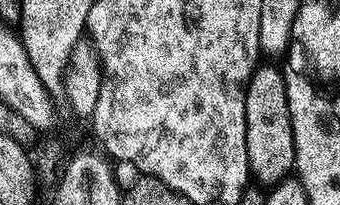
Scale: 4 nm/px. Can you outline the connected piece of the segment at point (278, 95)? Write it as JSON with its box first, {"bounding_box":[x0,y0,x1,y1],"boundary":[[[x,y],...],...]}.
{"bounding_box":[246,66,296,189],"boundary":[[[257,66],[248,82],[246,157],[251,178],[261,188],[272,189],[295,172],[296,150],[294,149],[294,129],[290,121],[290,101],[286,97],[284,72],[279,66],[264,66]]]}

